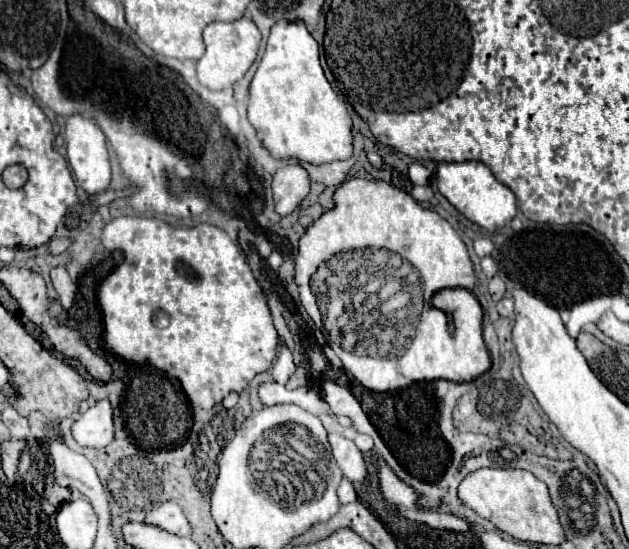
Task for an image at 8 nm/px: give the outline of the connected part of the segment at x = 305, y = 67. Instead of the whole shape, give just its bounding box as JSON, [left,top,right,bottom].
[249,20,351,164]

